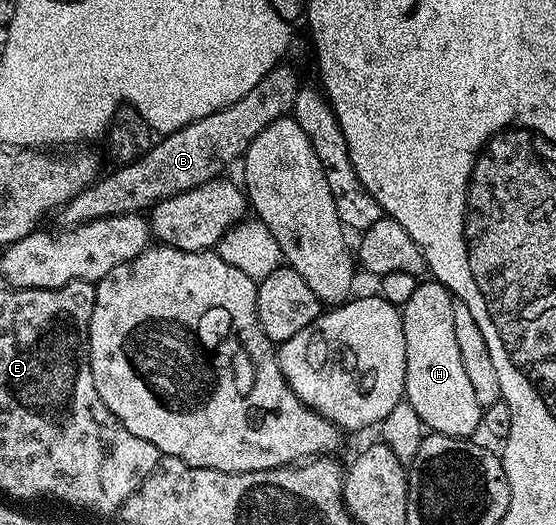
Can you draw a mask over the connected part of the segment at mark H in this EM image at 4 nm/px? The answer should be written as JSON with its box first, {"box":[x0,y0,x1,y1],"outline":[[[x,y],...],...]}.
{"box":[400,280,483,439],"outline":[[[425,280],[415,287],[411,299],[400,306],[403,339],[407,343],[404,400],[415,407],[415,415],[419,415],[426,430],[469,439],[474,436],[473,432],[481,429],[483,406],[475,399],[459,355],[459,342],[455,339],[455,298],[446,285]]]}

